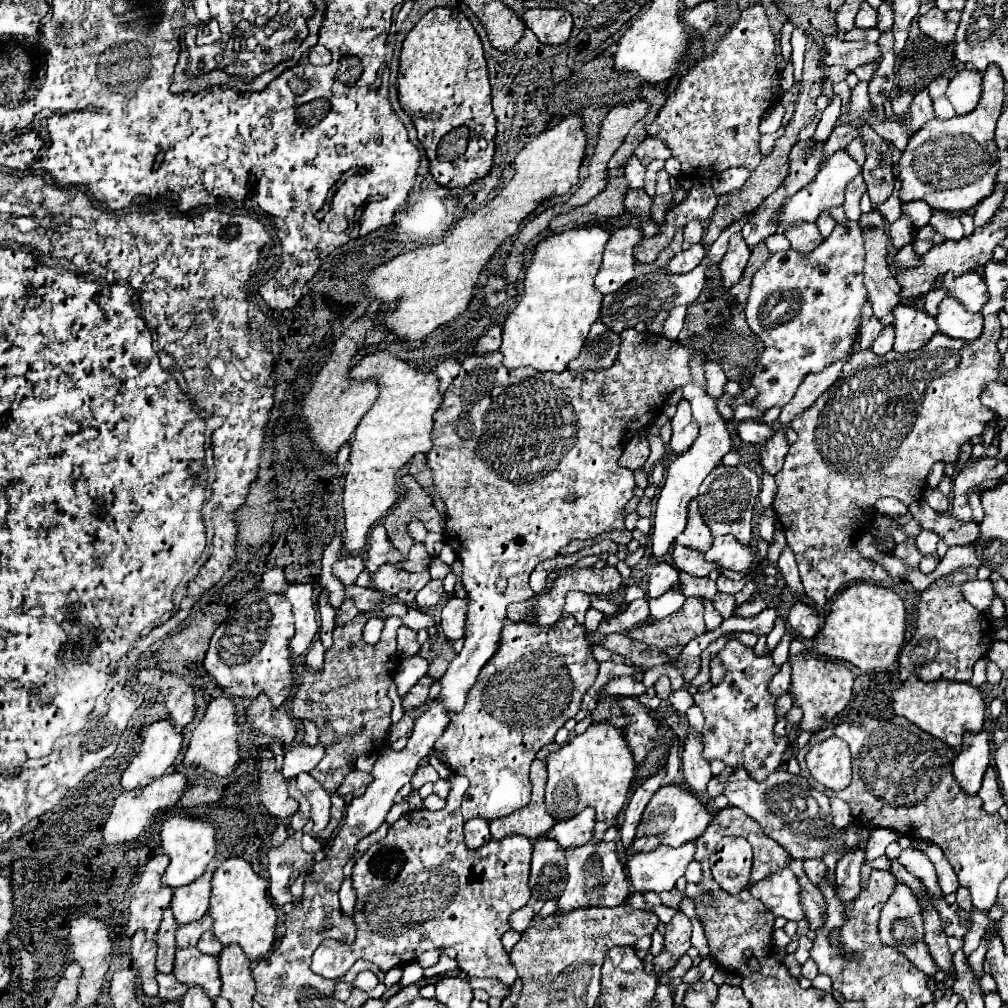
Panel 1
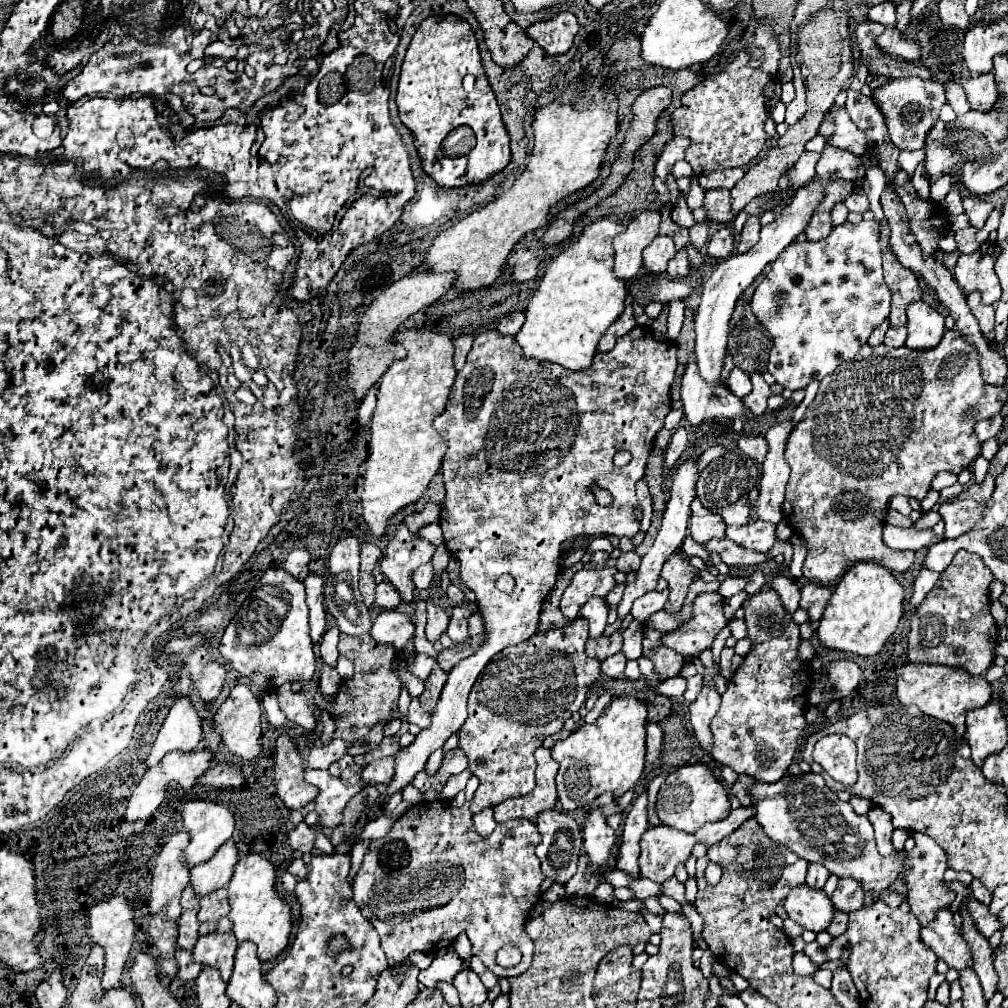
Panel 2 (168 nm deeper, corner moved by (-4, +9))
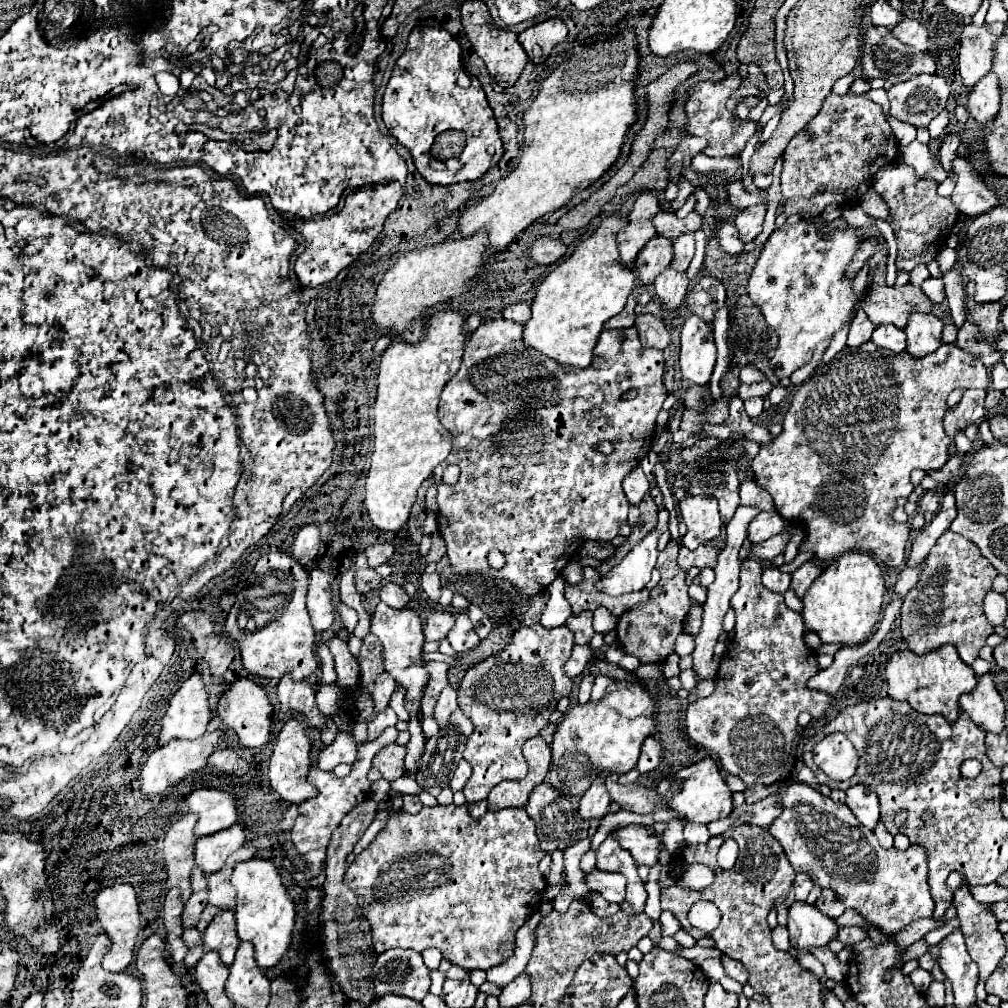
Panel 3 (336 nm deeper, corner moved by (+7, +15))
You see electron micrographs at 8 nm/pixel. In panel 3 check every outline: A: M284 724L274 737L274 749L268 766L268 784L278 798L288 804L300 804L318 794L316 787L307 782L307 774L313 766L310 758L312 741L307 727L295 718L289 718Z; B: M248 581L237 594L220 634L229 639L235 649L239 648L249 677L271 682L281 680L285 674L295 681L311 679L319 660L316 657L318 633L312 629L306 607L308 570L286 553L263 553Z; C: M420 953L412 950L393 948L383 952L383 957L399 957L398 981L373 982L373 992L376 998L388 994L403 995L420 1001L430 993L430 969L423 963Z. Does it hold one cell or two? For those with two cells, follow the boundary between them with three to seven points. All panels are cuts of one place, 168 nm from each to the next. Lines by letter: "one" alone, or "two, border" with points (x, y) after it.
A: one
B: one
C: one

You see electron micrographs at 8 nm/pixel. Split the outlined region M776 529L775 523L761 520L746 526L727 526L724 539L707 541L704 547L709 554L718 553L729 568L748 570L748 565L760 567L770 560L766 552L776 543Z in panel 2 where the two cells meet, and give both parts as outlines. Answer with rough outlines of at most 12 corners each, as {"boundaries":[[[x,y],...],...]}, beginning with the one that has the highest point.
{"boundaries":[[[753,521],[727,526],[725,538],[749,551],[766,553],[777,525]],[[728,538],[707,541],[729,568],[748,570],[770,560],[767,553],[746,550]]]}

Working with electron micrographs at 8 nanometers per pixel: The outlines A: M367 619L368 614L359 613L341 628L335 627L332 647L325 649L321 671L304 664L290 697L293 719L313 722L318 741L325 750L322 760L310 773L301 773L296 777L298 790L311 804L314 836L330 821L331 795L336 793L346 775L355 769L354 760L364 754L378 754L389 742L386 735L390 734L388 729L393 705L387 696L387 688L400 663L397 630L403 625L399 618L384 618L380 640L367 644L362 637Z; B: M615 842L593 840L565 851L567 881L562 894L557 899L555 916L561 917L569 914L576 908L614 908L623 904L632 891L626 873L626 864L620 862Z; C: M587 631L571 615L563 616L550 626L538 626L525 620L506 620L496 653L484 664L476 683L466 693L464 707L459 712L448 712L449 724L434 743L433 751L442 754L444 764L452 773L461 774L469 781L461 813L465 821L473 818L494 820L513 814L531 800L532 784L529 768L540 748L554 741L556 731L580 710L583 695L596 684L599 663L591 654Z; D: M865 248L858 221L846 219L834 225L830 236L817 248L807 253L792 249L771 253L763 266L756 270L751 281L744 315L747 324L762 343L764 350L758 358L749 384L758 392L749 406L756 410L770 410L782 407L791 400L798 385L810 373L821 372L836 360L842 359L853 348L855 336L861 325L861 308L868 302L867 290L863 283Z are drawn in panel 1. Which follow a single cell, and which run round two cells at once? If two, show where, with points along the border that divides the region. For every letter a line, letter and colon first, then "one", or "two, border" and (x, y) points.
A: two, border (308, 773), (320, 784), (330, 795)
B: one
C: one
D: one

